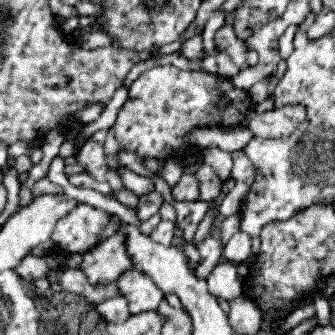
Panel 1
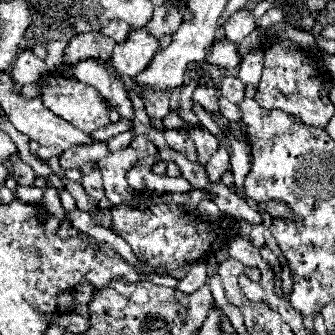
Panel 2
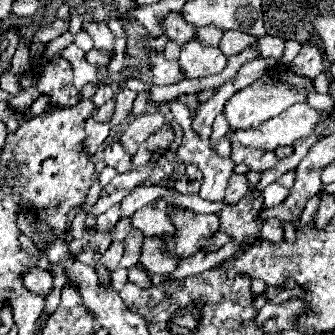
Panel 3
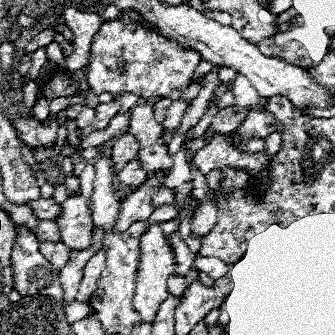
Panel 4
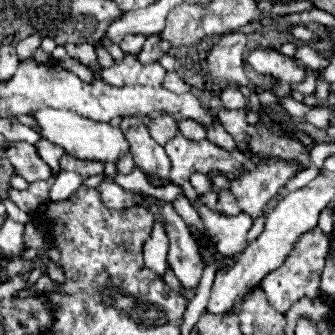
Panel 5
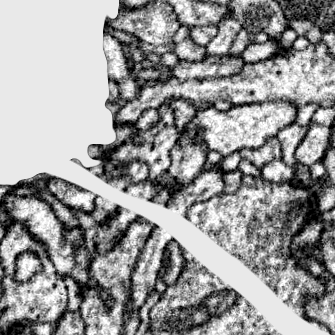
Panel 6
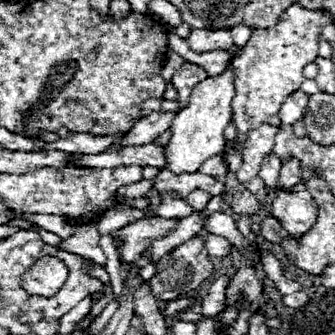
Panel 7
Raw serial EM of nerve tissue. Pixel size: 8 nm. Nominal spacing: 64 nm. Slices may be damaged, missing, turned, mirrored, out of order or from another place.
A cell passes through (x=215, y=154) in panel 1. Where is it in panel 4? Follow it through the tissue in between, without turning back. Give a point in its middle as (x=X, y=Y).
(x=155, y=155)

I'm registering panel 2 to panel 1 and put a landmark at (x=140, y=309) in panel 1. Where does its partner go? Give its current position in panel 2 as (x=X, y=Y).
(x=135, y=27)

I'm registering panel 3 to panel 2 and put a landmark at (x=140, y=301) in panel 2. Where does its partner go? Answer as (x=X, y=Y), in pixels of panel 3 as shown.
(x=194, y=301)

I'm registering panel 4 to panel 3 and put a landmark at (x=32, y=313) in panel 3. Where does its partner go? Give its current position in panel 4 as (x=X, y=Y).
(x=279, y=4)

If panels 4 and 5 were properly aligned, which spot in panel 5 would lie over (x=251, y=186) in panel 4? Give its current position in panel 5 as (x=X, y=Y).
(x=130, y=246)

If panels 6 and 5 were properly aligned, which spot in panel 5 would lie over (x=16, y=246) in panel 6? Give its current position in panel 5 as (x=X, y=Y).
(x=314, y=238)

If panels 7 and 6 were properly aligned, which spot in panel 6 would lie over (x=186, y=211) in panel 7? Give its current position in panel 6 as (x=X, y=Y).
(x=136, y=127)

